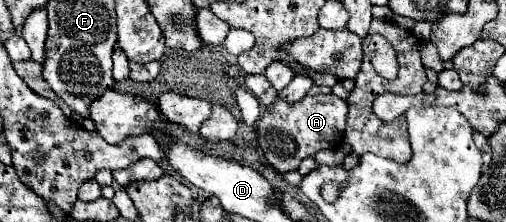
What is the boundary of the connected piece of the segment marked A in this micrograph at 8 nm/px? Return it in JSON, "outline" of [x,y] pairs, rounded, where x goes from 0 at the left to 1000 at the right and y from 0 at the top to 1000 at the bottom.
{"outline":[[[628,423],[628,432],[601,432],[585,468],[569,468],[561,450],[549,450],[542,468],[538,505],[522,505],[506,577],[514,595],[510,649],[518,658],[530,730],[549,766],[549,775],[569,775],[585,766],[589,739],[617,703],[621,685],[652,658],[668,658],[676,631],[668,631],[680,595],[688,523],[688,468],[684,450],[668,441],[664,423]]]}

